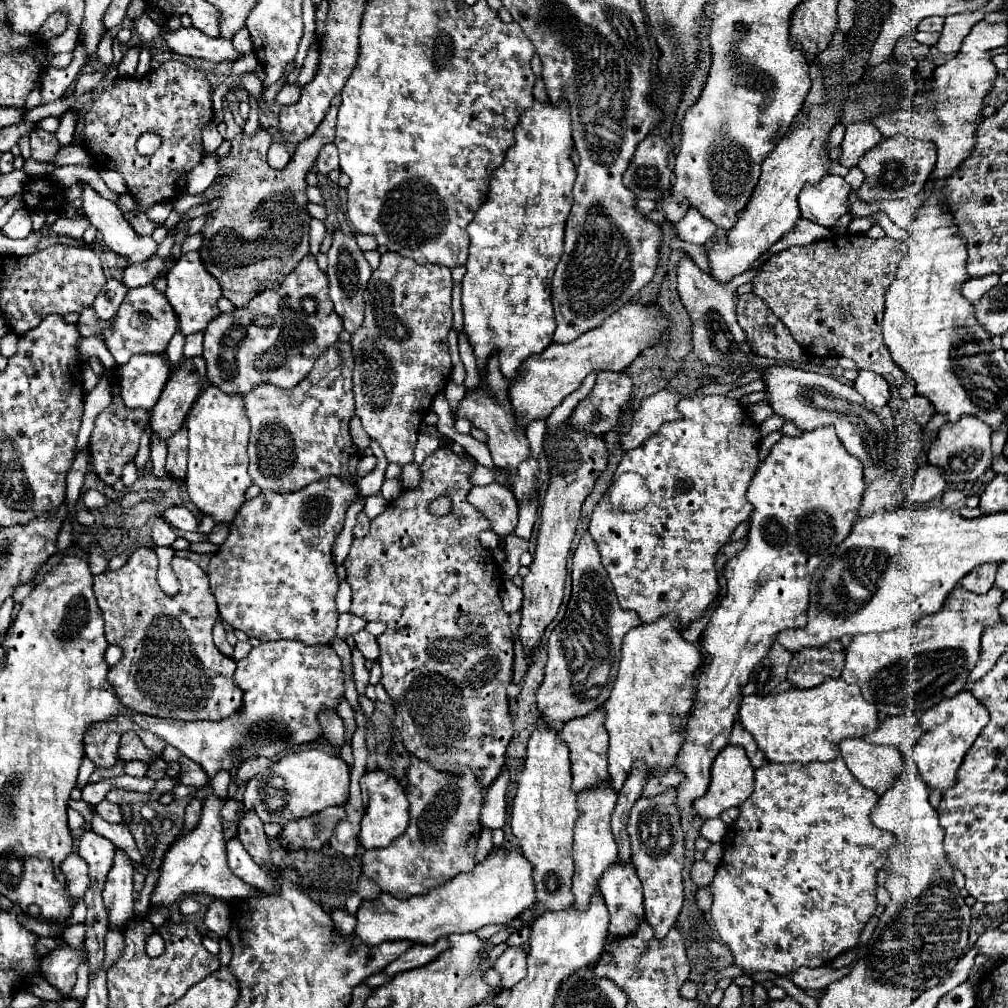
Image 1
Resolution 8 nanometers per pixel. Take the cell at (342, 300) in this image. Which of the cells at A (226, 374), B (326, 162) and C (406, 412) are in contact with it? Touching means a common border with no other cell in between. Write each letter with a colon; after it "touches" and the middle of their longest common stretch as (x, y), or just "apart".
A: touches (332, 301)
B: apart
C: touches (363, 301)

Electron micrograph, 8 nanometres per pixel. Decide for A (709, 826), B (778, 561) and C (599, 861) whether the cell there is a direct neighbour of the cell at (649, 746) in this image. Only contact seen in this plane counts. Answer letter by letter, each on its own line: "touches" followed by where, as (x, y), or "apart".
A: apart
B: touches (690, 707)
C: touches (612, 789)

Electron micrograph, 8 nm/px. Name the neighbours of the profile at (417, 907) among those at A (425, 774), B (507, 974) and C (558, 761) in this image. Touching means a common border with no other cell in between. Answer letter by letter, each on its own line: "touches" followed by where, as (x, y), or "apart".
A: touches (429, 890)
B: apart
C: touches (531, 872)

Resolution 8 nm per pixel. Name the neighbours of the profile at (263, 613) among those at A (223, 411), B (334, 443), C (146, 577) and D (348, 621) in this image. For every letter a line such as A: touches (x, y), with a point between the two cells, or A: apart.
A: touches (237, 512)
B: touches (316, 480)
C: touches (212, 592)
D: touches (337, 624)

